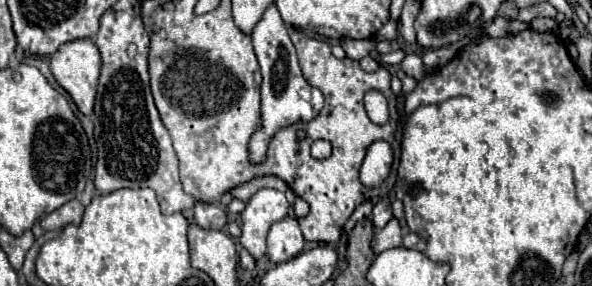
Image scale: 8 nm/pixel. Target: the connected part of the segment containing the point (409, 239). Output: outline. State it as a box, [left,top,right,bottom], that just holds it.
[402,231,426,253]

